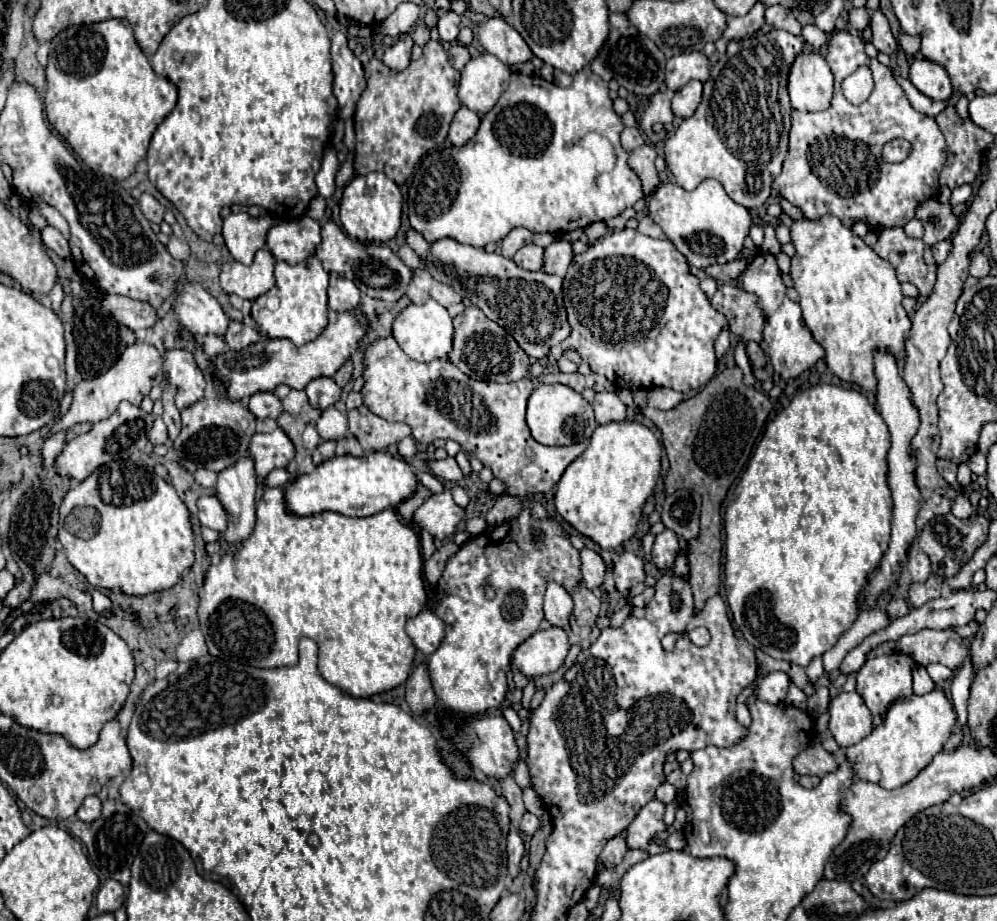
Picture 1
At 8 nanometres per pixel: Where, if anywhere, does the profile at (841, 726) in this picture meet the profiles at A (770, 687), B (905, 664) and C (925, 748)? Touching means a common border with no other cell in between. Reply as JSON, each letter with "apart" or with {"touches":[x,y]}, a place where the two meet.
{"A":"apart","B":{"touches":[864,703]},"C":{"touches":[861,739]}}

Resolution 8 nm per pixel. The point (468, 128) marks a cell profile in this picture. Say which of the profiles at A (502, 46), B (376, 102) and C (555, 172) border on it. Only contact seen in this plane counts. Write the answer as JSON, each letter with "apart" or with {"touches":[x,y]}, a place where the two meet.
{"A":"apart","B":{"touches":[451,123]},"C":{"touches":[469,139]}}

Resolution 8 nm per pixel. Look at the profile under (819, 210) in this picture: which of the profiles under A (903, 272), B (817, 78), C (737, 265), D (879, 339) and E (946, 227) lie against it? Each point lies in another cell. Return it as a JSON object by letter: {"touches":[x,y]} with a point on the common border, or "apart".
{"A":{"touches":[890,228]},"B":{"touches":[832,94]},"C":"apart","D":{"touches":[830,215]},"E":{"touches":[922,202]}}

